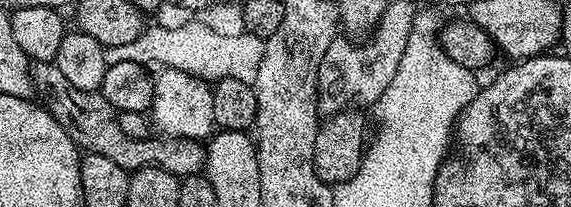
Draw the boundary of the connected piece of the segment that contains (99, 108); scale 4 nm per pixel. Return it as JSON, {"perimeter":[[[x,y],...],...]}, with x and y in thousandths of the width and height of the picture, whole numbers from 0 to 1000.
{"perimeter":[[[96,300],[61,304],[54,329],[54,411],[60,454],[70,459],[67,473],[74,512],[81,517],[82,541],[116,623],[131,705],[147,734],[191,758],[191,778],[205,778],[205,797],[212,797],[212,816],[224,836],[242,826],[252,797],[277,797],[315,855],[345,845],[357,821],[363,720],[350,676],[329,671],[312,700],[301,700],[284,667],[278,676],[271,671],[273,662],[226,662],[212,628],[201,522],[182,483],[179,454],[173,440],[128,430],[128,411],[121,411],[121,391],[110,367],[107,333],[100,333]]]}

